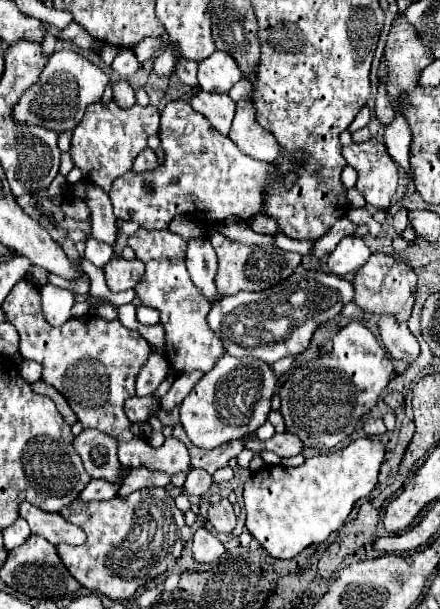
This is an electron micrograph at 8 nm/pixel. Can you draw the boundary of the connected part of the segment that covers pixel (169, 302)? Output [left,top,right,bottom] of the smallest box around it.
[127,229,223,375]

